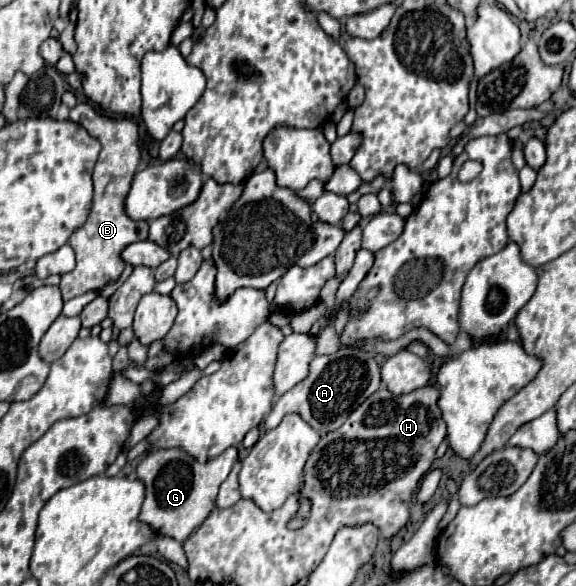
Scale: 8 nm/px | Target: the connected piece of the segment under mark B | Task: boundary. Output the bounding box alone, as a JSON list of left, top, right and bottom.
[60,104,148,300]

